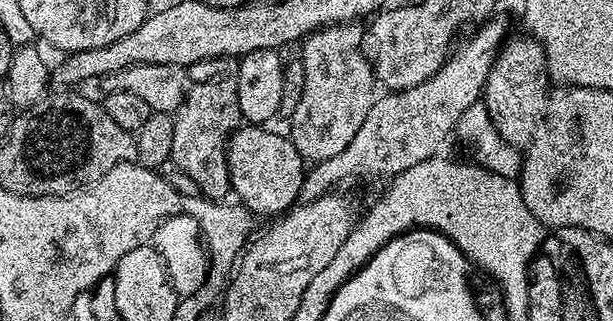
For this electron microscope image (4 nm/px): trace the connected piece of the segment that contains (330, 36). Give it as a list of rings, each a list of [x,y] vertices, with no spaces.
[[[363,23],[329,24],[305,36],[299,59],[304,65],[304,85],[298,110],[290,113],[290,139],[305,161],[339,156],[349,146],[371,110],[378,81],[374,65],[360,47],[366,44]]]

